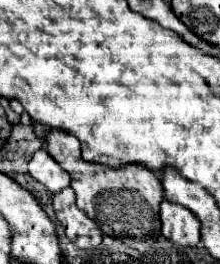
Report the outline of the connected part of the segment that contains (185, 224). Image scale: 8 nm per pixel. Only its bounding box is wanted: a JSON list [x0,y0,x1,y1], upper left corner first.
[159,199,199,247]

